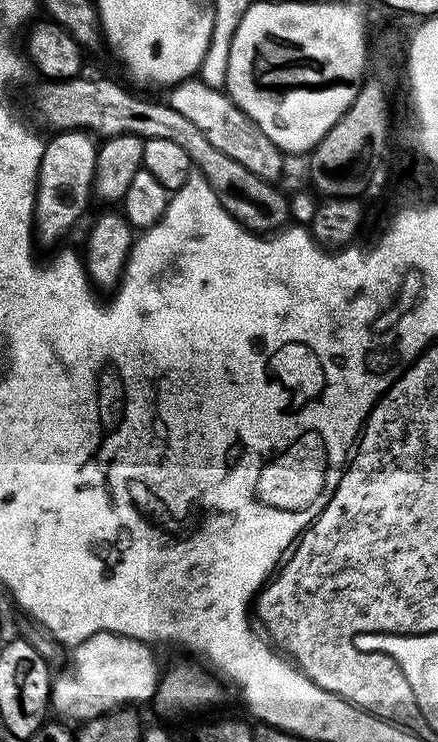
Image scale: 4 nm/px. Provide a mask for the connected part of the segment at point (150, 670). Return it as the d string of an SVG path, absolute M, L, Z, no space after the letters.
M100 631L75 645L71 652L72 661L68 669L53 679L50 697L51 707L57 708L65 716L65 721L83 722L129 702L141 706L147 700L148 703L155 701L156 687L162 679L162 668L156 665L153 645L122 634Z

